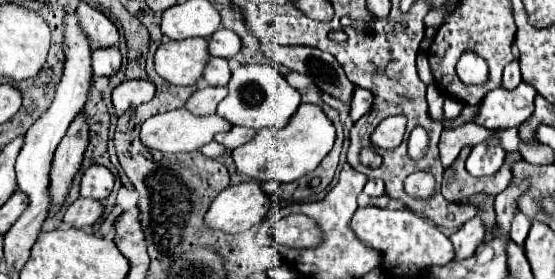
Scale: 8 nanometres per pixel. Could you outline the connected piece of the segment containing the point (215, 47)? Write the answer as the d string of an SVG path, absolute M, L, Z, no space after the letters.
M220 27L210 39L208 39L208 51L212 57L224 57L224 59L230 59L234 57L238 51L240 51L242 43L240 43L240 37L230 31L230 29L224 29Z

